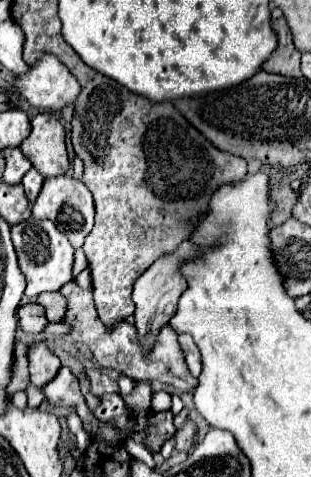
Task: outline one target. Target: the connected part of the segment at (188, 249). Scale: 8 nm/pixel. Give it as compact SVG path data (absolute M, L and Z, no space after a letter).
M189 240L181 242L181 246L171 254L171 256L163 256L159 258L145 274L141 274L135 284L133 284L133 302L135 302L135 312L133 312L133 318L135 318L135 328L137 328L137 338L143 346L143 352L149 352L155 344L155 338L159 334L159 330L163 326L169 324L169 320L173 318L175 314L175 308L177 308L177 300L179 296L185 292L187 288L187 280L183 280L179 268L183 264L183 260L195 256L197 252L197 246L191 244Z

